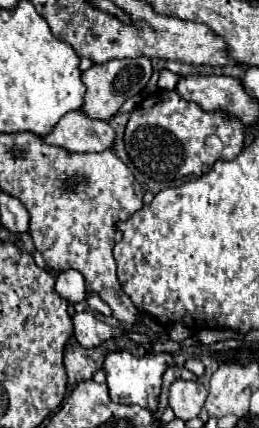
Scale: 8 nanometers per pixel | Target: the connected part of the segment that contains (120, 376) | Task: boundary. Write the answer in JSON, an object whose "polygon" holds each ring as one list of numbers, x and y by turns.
{"polygon":[[111,352,105,358,105,366,103,366,107,374,107,386,109,386,111,400,119,404,137,404,137,406,143,406,155,412,157,402,159,402,159,392,161,392,161,376,171,364,173,364,171,354,149,354,149,356,135,358,129,352]]}

